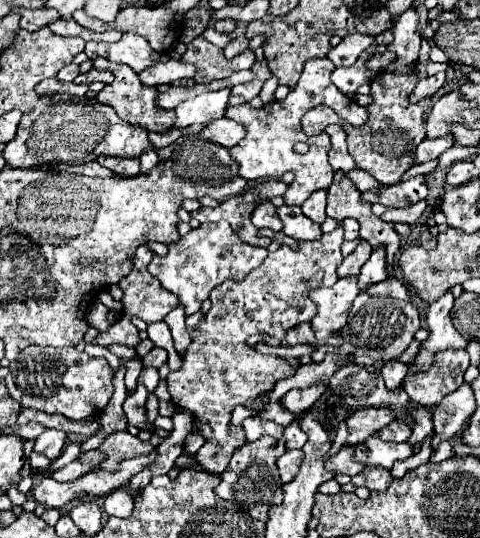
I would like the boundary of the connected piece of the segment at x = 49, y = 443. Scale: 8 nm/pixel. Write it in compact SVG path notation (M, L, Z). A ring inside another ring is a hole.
M44 430L44 434L40 434L40 438L34 440L34 448L32 452L46 456L48 460L56 460L62 452L66 444L66 434L60 430Z

